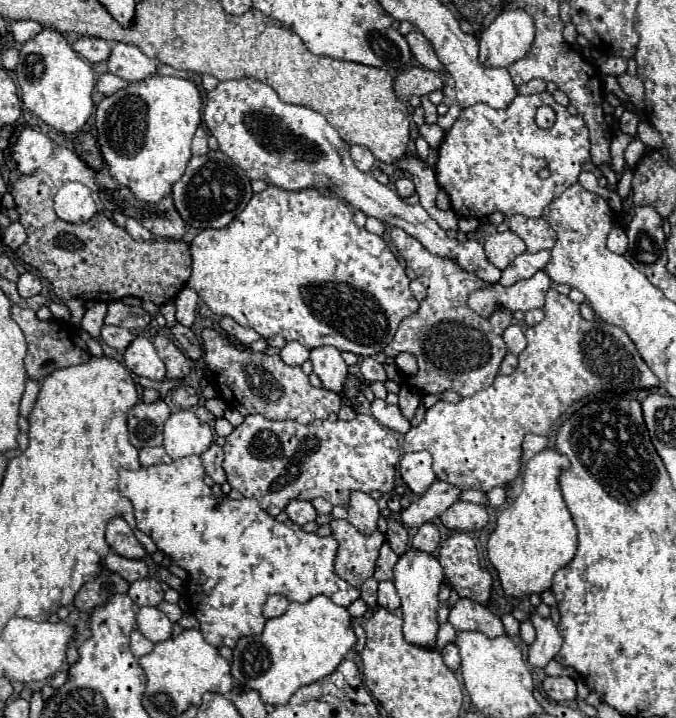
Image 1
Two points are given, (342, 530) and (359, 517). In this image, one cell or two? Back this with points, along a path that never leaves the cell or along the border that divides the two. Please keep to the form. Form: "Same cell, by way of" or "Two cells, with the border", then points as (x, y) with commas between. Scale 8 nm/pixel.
Two cells, with the border (346, 520), (366, 535), (372, 534), (377, 530)

